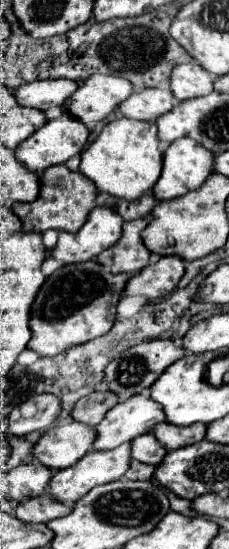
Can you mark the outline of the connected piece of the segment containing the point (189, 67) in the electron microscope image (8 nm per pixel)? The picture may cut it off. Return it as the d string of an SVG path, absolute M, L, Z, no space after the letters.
M196 62L178 64L170 74L170 88L176 100L188 100L196 96L206 96L212 92L212 74L204 72Z

